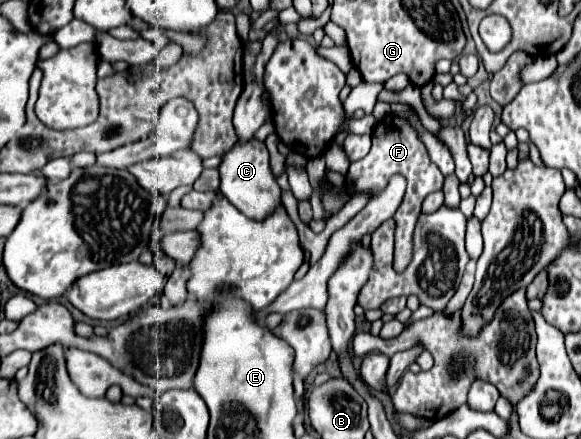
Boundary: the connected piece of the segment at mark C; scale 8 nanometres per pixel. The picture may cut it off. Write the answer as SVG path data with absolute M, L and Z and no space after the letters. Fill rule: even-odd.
M251 140L251 142L245 142L241 146L233 146L223 156L223 162L219 166L219 172L221 172L221 192L225 194L225 198L233 206L237 206L245 216L249 216L253 220L265 220L279 206L283 206L283 202L281 202L281 188L279 188L277 180L271 174L269 159L270 156L265 142Z

